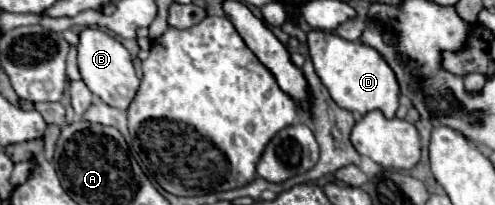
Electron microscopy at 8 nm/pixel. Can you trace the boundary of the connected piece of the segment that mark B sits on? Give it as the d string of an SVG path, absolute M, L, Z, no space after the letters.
M84 29L80 33L80 43L78 43L78 67L82 81L86 87L100 97L106 105L116 107L120 111L126 111L136 97L136 91L140 87L140 79L136 75L136 69L132 65L130 53L122 47L120 41L112 39L108 33L102 29Z

